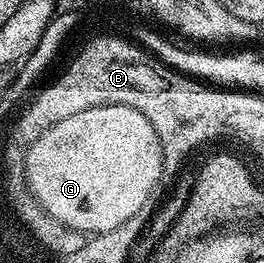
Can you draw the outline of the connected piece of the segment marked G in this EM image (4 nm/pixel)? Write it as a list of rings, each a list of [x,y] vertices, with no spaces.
[[[125,105],[78,111],[72,121],[58,123],[50,130],[28,157],[32,189],[60,221],[104,232],[126,223],[142,203],[152,201],[152,188],[164,172],[164,152],[150,119]]]

